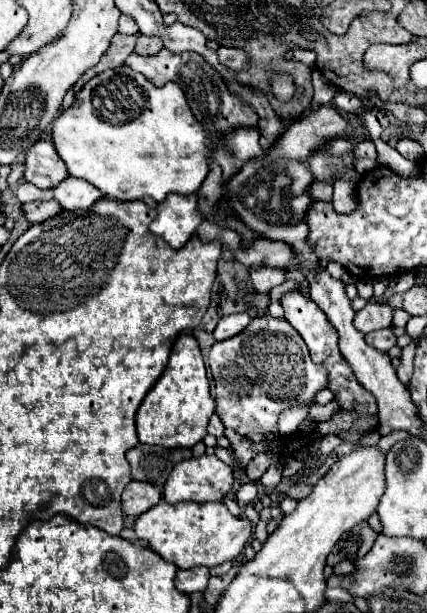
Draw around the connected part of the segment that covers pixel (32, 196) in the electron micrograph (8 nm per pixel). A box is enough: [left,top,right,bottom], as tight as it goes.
[16,182,54,204]

